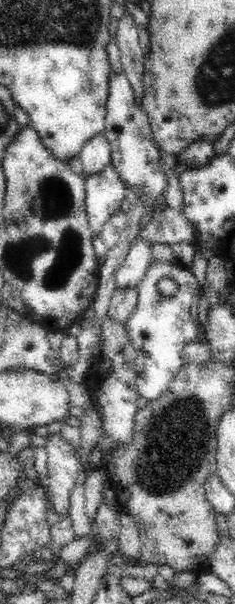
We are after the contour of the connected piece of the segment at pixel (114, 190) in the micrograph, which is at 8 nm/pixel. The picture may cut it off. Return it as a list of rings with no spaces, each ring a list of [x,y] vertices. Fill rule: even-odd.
[[[108,163],[100,173],[85,175],[85,209],[93,236],[101,235],[106,221],[120,210],[123,199],[128,198],[127,187],[118,179],[112,163]]]

